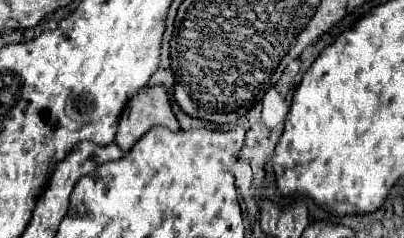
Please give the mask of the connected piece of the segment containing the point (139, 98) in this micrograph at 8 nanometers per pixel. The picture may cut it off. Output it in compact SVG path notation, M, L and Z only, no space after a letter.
M145 86L129 100L127 108L123 110L115 144L123 152L129 152L133 144L155 126L165 126L173 132L179 130L171 110L171 102L167 98L167 90L163 86L155 88Z

